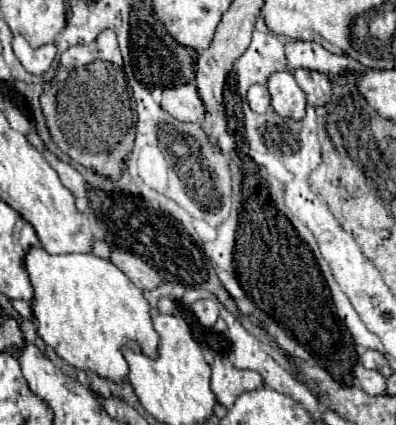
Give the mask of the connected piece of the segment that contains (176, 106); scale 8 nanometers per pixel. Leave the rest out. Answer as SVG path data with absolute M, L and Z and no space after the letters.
M186 83L174 89L164 89L162 93L162 109L166 109L178 121L198 123L204 119L204 105L198 97L196 83Z

